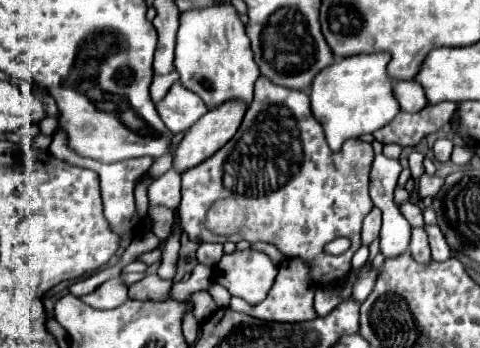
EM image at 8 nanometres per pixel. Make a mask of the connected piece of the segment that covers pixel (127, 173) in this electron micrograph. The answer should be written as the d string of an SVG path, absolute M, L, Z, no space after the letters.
M43 118L39 122L41 126L41 132L52 136L51 146L49 146L49 152L53 152L55 158L61 158L73 166L81 166L81 168L89 168L93 172L99 174L99 180L101 180L101 196L103 196L103 216L105 220L109 222L109 228L119 236L119 246L121 248L127 248L133 238L137 236L137 224L139 224L139 214L137 214L137 206L135 206L135 196L133 196L133 190L137 186L137 180L147 172L147 168L153 164L151 158L133 158L133 160L123 160L123 162L115 162L115 164L101 164L93 158L83 158L79 154L75 154L69 144L67 144L67 136L63 130L57 130L57 118Z

